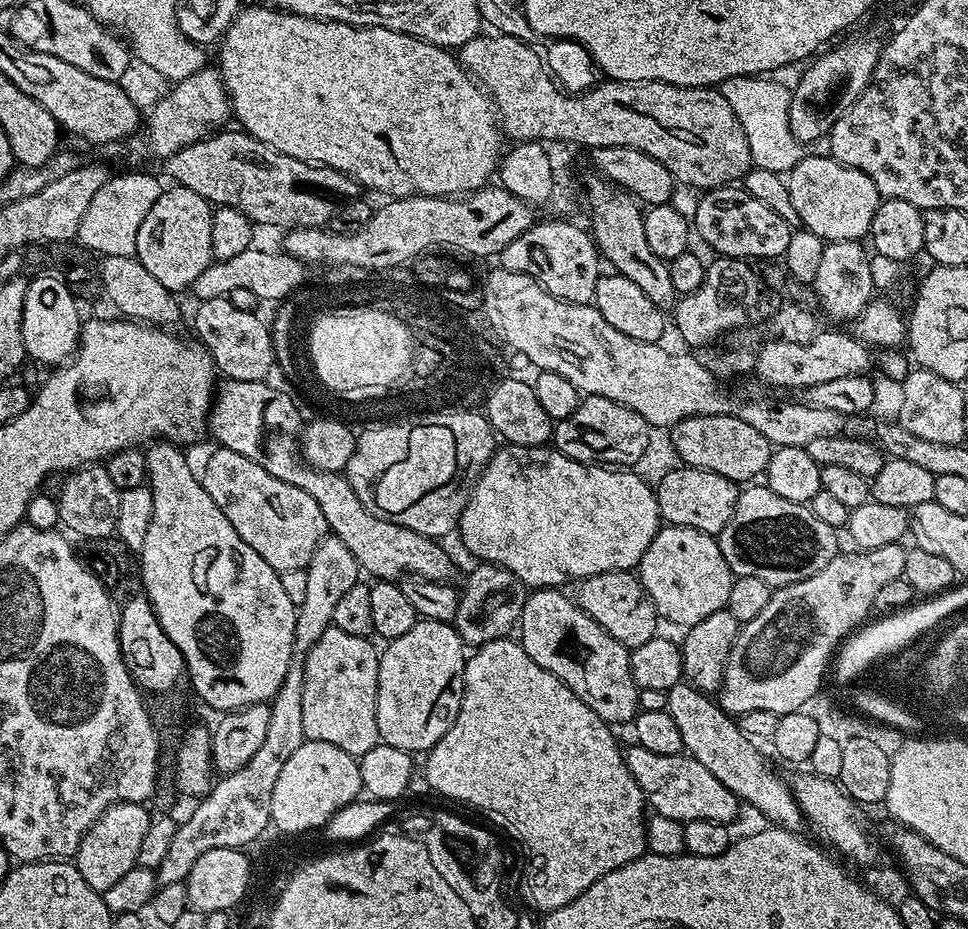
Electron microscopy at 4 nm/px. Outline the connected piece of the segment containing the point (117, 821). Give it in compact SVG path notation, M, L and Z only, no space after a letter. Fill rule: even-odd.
M112 804L94 822L94 826L82 838L74 863L76 869L86 878L86 886L103 893L126 874L126 870L137 867L138 850L142 850L142 838L150 830L153 817L144 804Z

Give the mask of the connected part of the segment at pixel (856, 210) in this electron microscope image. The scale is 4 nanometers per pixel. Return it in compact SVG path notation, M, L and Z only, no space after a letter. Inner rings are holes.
M805 155L786 174L790 199L798 210L801 225L807 231L829 240L863 241L872 231L874 214L881 202L881 194L862 170L839 164L831 155Z

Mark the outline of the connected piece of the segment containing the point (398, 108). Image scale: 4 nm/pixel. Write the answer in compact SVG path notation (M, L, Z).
M279 7L248 8L237 12L232 25L219 41L220 64L218 71L224 88L230 97L230 112L240 119L239 127L266 146L291 158L305 160L310 164L324 165L348 176L361 189L373 188L384 198L402 196L459 196L476 192L485 187L488 180L497 175L502 157L500 140L502 129L498 123L496 109L483 88L473 80L460 65L459 59L449 49L439 48L425 40L395 32L389 28L358 28L355 24L343 24L333 20L315 20L286 12Z

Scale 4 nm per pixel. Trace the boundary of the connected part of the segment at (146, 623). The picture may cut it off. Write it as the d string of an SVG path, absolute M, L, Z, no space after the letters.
M142 594L132 596L121 605L118 619L120 652L137 687L146 692L150 690L149 693L155 694L179 683L186 670L184 659L178 646L175 646L162 630L148 598Z

